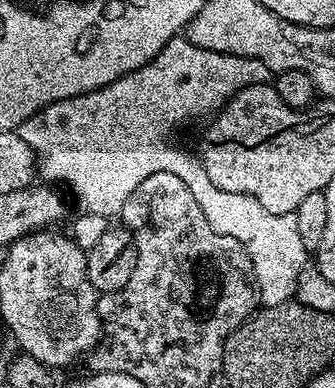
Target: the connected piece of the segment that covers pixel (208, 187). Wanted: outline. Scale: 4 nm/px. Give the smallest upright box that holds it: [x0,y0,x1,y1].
[17,35,308,305]

